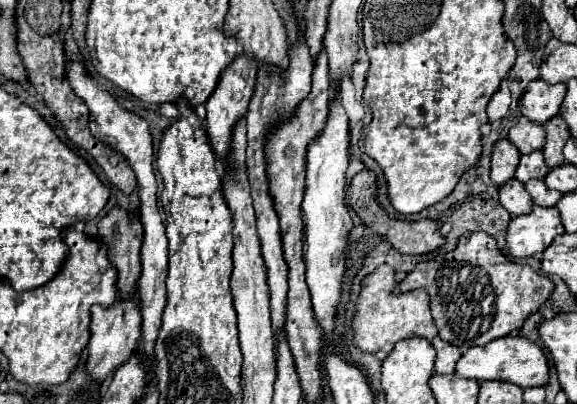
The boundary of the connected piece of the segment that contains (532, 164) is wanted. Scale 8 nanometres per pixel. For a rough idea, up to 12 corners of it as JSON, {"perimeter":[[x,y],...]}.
{"perimeter":[[542,152],[520,158],[516,178],[522,184],[542,180],[550,168]]}

